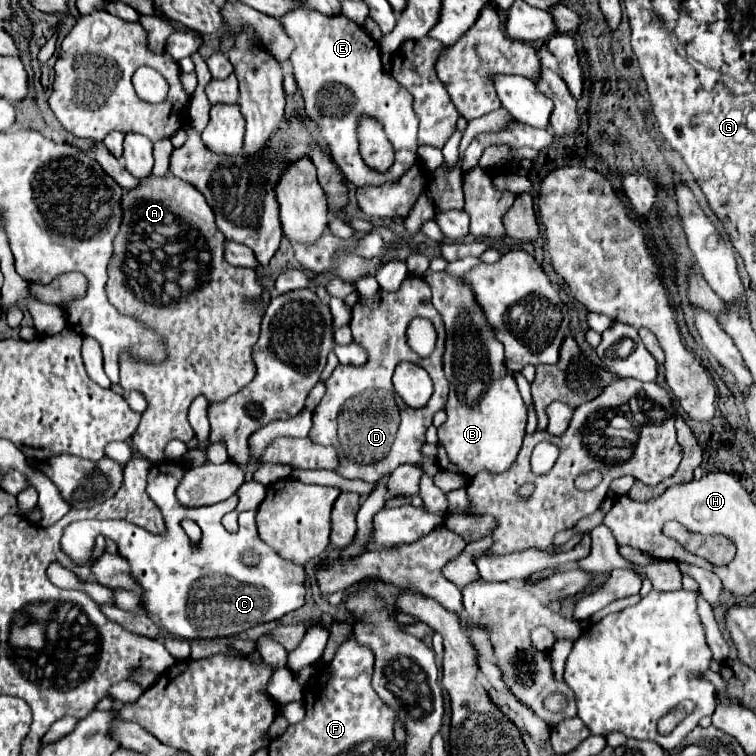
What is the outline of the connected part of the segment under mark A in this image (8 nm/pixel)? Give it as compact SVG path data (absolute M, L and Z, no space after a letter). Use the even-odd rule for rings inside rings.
M172 174L162 178L148 176L146 180L140 180L136 188L124 190L120 206L122 224L114 238L114 254L108 264L108 300L122 314L134 316L156 332L162 332L170 348L168 360L160 366L134 362L130 358L120 364L118 384L126 392L138 390L148 402L138 430L130 438L132 448L156 464L164 460L164 448L170 440L180 440L184 444L194 440L194 430L188 422L188 408L194 398L206 396L210 404L224 402L254 378L252 344L260 334L260 312L254 312L254 306L246 306L244 300L258 296L262 286L256 280L254 270L224 262L224 236L214 224L214 212L206 204L206 198L192 184Z

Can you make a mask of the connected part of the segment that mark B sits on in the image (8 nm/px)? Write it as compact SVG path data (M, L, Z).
M426 272L422 276L432 288L432 304L444 318L444 326L448 332L446 338L446 356L444 356L444 372L450 382L450 396L446 402L446 422L438 426L438 466L440 470L464 474L468 478L486 470L492 474L506 472L522 446L522 438L526 434L526 404L516 388L514 378L504 366L504 348L494 340L494 332L482 320L482 310L474 304L474 296L462 280L448 276L446 272Z

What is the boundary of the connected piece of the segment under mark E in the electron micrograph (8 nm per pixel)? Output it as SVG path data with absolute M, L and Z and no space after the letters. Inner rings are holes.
M298 8L280 16L278 22L296 44L290 62L294 66L294 80L304 98L306 118L318 126L336 166L358 188L398 182L416 162L418 118L410 108L410 92L384 72L378 44L362 32L362 26L344 16L322 16L314 10ZM362 116L380 122L386 138L394 146L394 164L386 172L370 170L360 156L358 124Z

